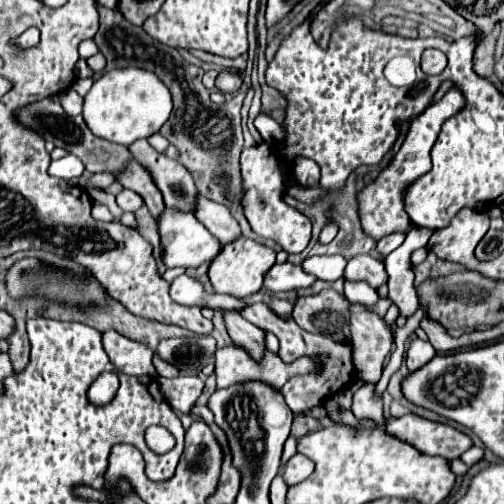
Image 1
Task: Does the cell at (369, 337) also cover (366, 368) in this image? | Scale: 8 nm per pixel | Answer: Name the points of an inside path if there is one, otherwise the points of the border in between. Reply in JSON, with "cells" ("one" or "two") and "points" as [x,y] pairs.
{"cells":"one","points":[[364,353]]}

